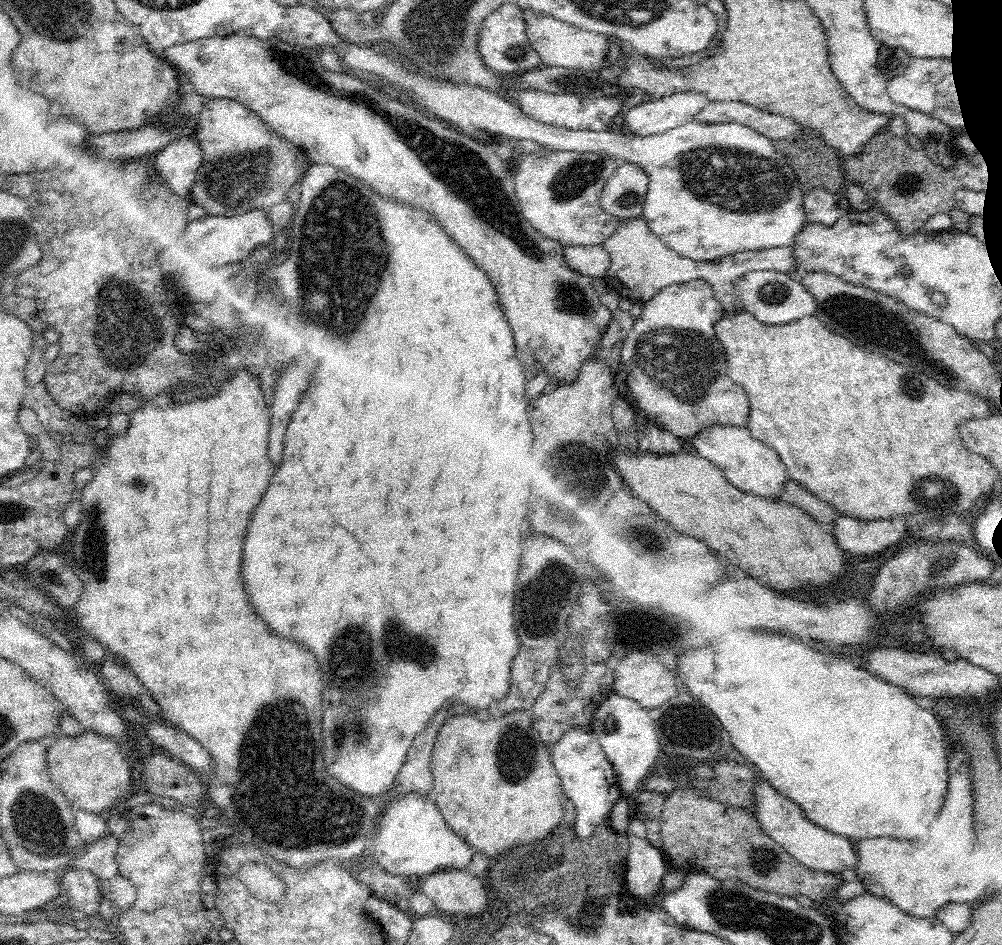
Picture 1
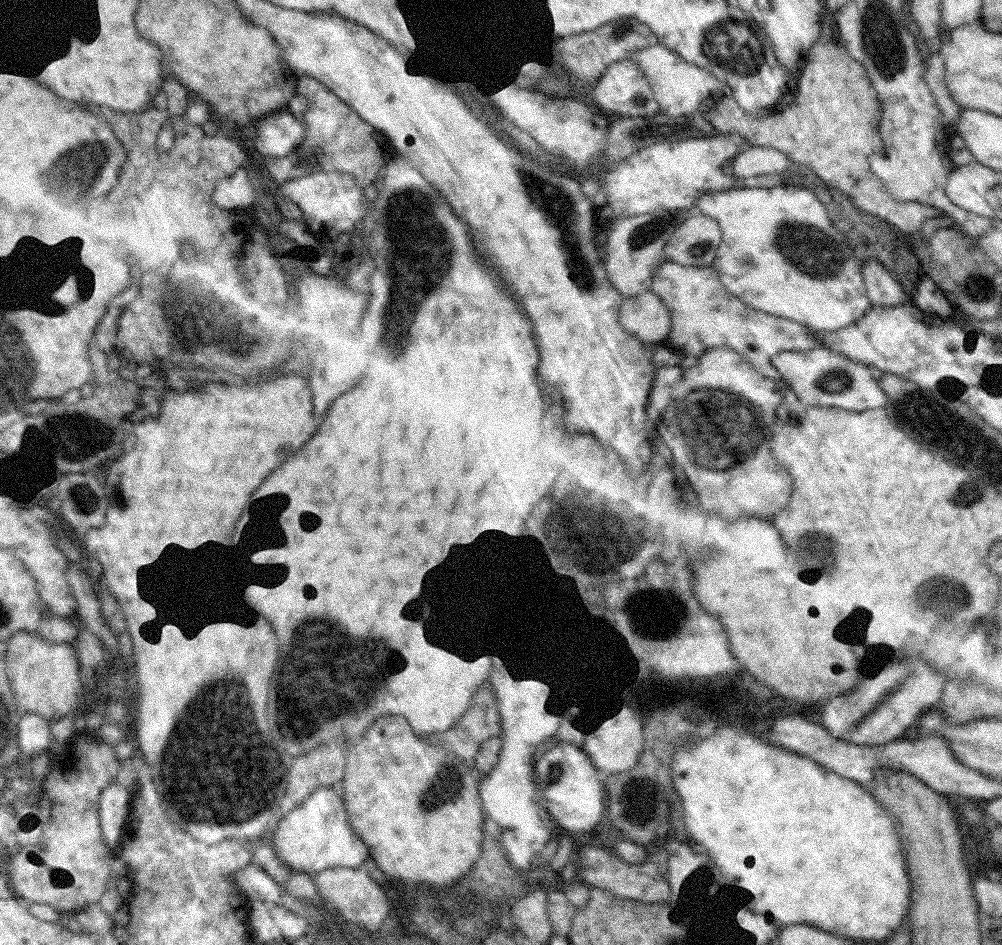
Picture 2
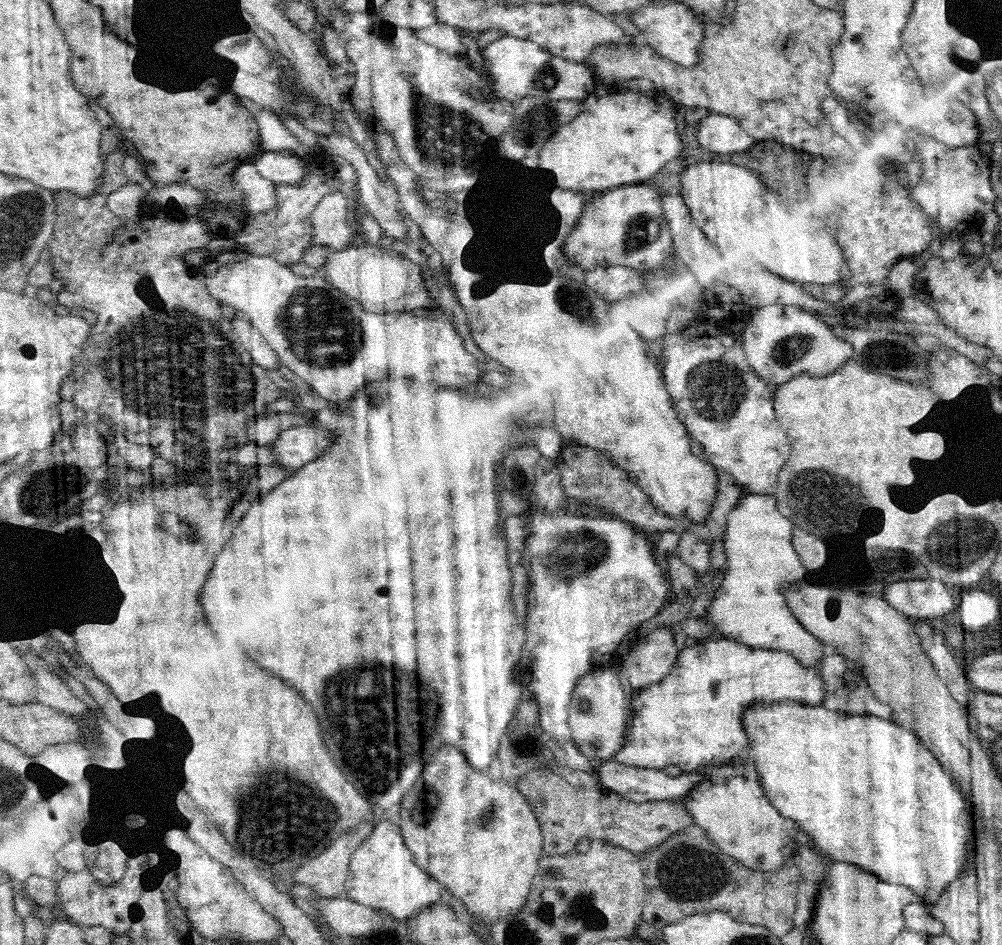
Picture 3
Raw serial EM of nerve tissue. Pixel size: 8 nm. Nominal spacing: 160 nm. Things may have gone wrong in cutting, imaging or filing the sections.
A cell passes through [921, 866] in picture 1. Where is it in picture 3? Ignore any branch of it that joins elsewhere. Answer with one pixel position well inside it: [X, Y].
[857, 916]

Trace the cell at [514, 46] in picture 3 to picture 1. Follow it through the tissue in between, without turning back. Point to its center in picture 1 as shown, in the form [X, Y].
[503, 42]

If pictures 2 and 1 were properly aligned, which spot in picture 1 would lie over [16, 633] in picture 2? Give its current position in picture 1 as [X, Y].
[45, 741]

